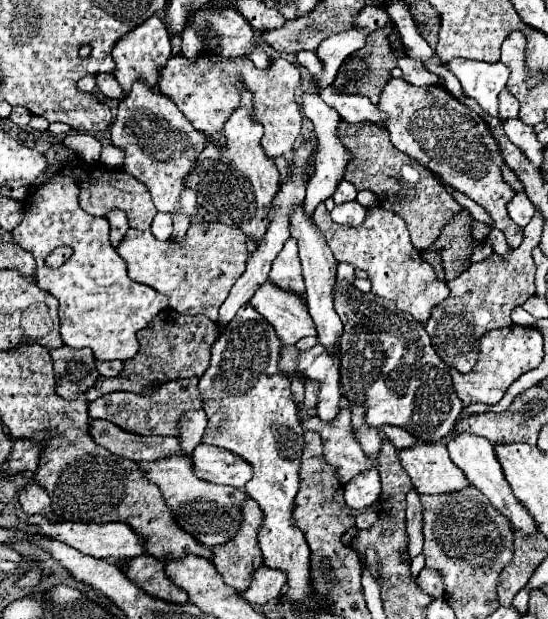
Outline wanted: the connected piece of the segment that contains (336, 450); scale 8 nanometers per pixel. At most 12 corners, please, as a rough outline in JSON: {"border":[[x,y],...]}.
{"border":[[349,409],[335,425],[315,415],[303,429],[319,431],[323,455],[341,483],[377,468],[355,441]]}

